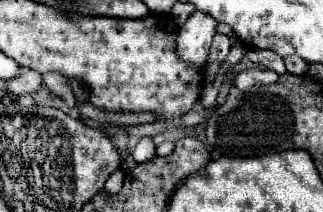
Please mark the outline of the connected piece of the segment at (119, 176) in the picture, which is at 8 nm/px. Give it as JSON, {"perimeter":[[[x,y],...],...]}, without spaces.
{"perimeter":[[[113,173],[105,183],[104,190],[110,195],[116,195],[123,186],[123,173]]]}

